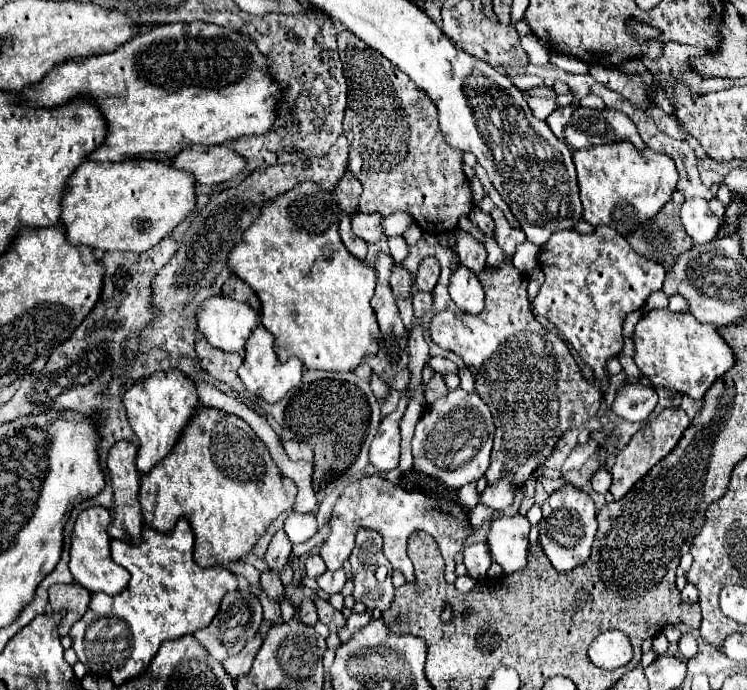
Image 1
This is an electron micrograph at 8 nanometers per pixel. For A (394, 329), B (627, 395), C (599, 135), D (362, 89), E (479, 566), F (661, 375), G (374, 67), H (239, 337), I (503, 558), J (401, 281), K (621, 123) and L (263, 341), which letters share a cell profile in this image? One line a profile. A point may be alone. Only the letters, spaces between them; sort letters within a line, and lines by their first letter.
A
B
C K
D G
E
F
H
I
J
L

